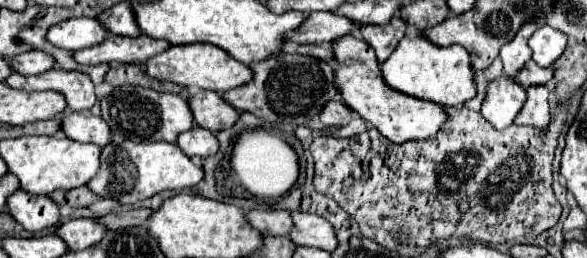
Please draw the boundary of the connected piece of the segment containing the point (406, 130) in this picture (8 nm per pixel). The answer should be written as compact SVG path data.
M342 36L332 42L336 68L334 68L334 86L340 92L342 102L360 118L370 122L382 136L396 144L404 144L416 138L430 138L444 124L442 106L432 106L432 102L420 102L416 98L408 98L390 86L384 84L380 74L380 64L372 54L372 48L354 36Z

